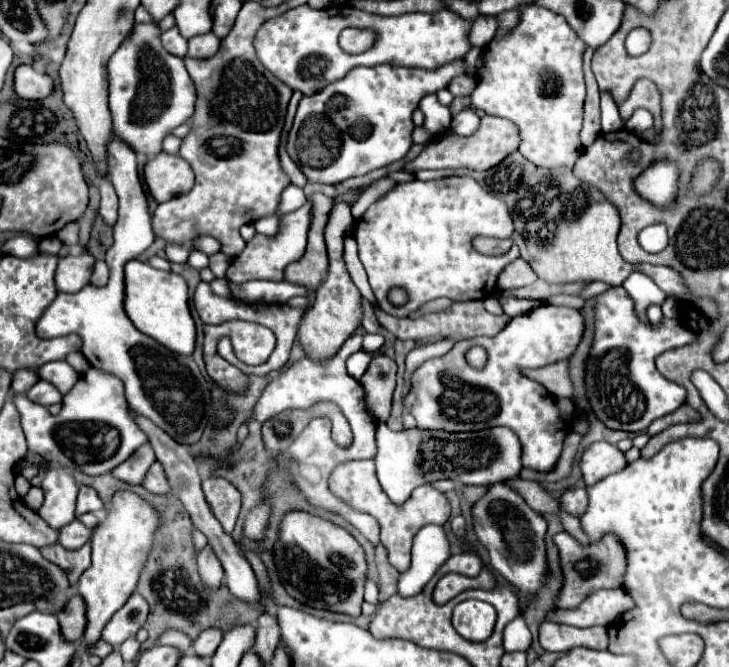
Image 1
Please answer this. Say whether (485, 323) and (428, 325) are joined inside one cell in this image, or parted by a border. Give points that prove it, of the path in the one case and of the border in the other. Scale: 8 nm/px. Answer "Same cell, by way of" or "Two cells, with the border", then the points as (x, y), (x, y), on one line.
Same cell, by way of (456, 318)

